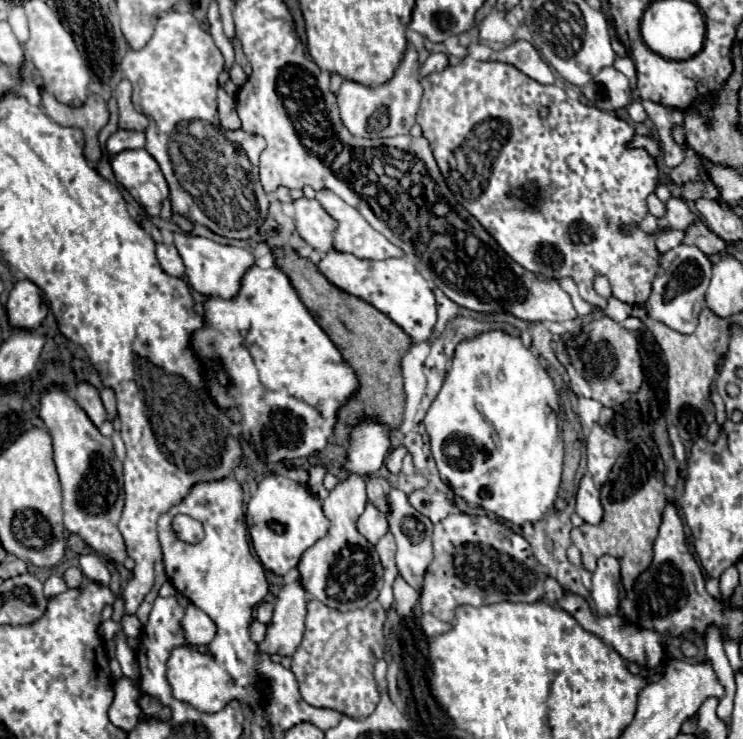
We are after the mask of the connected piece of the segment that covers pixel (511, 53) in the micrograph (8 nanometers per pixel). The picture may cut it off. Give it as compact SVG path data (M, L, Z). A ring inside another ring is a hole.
M517 40L511 46L493 52L491 60L513 64L523 74L527 74L529 78L533 78L533 80L537 80L541 84L555 84L555 76L553 76L551 68L543 62L539 52L525 40Z

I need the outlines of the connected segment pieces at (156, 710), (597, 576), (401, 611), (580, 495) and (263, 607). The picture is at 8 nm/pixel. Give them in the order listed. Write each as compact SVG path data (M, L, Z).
M147 694L141 696L141 712L145 716L157 716L161 720L167 720L171 716L169 708L163 708L157 700L151 700L151 696L147 696Z
M601 556L597 560L597 568L591 576L591 598L595 610L601 616L615 614L619 608L619 560L613 556Z
M401 576L395 578L393 582L393 594L395 594L395 610L401 618L409 616L419 600L419 592L415 588L411 588Z
M585 474L579 482L575 512L587 524L599 524L603 520L603 506L601 506L601 500L599 500L599 490L595 488L591 474Z
M261 602L257 608L257 620L261 624L269 624L273 618L273 604L271 602Z

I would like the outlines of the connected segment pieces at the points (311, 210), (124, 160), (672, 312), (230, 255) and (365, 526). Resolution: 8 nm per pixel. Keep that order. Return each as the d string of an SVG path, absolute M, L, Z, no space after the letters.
M299 198L293 202L295 206L295 226L299 236L313 246L317 252L329 252L333 248L333 232L335 232L335 220L323 212L317 200Z
M123 150L113 158L111 166L117 182L125 186L135 200L137 200L137 188L147 180L159 186L163 198L169 196L169 186L163 178L163 172L147 150Z
M681 244L665 252L659 260L659 270L651 286L651 296L645 302L647 314L681 334L691 334L697 326L697 316L701 312L701 302L705 300L709 280L711 280L711 262L703 252L699 252L699 248Z
M173 234L173 244L179 250L179 256L185 264L185 276L193 290L205 294L205 296L221 296L231 298L239 290L239 280L243 272L247 272L249 266L253 266L253 256L237 246L225 246L217 244L207 238L189 236L189 234Z
M367 502L365 512L357 520L357 528L371 544L377 544L379 538L387 534L387 520L371 502Z

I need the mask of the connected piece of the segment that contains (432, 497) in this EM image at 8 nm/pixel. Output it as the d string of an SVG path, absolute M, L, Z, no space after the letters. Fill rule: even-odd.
M417 490L409 496L411 504L417 512L427 516L431 522L439 522L443 516L447 516L455 506L445 498L443 492L437 490Z

